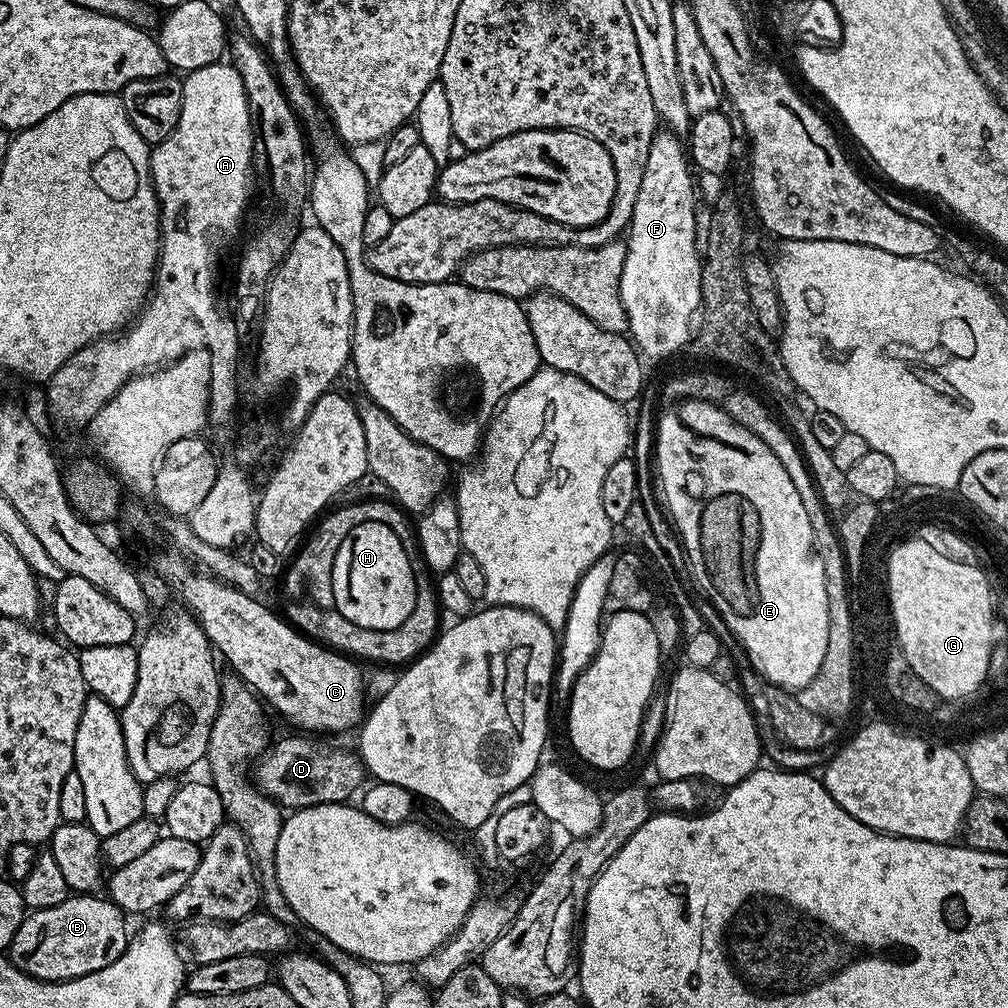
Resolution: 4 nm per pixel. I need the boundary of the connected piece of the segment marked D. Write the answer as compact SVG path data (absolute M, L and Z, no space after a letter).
M308 734L288 736L271 745L263 756L255 761L256 776L254 783L264 795L276 801L284 810L309 808L315 804L342 804L351 801L352 795L359 793L366 784L366 769L355 751L347 752L344 748L331 748L328 744L319 744L316 739Z

